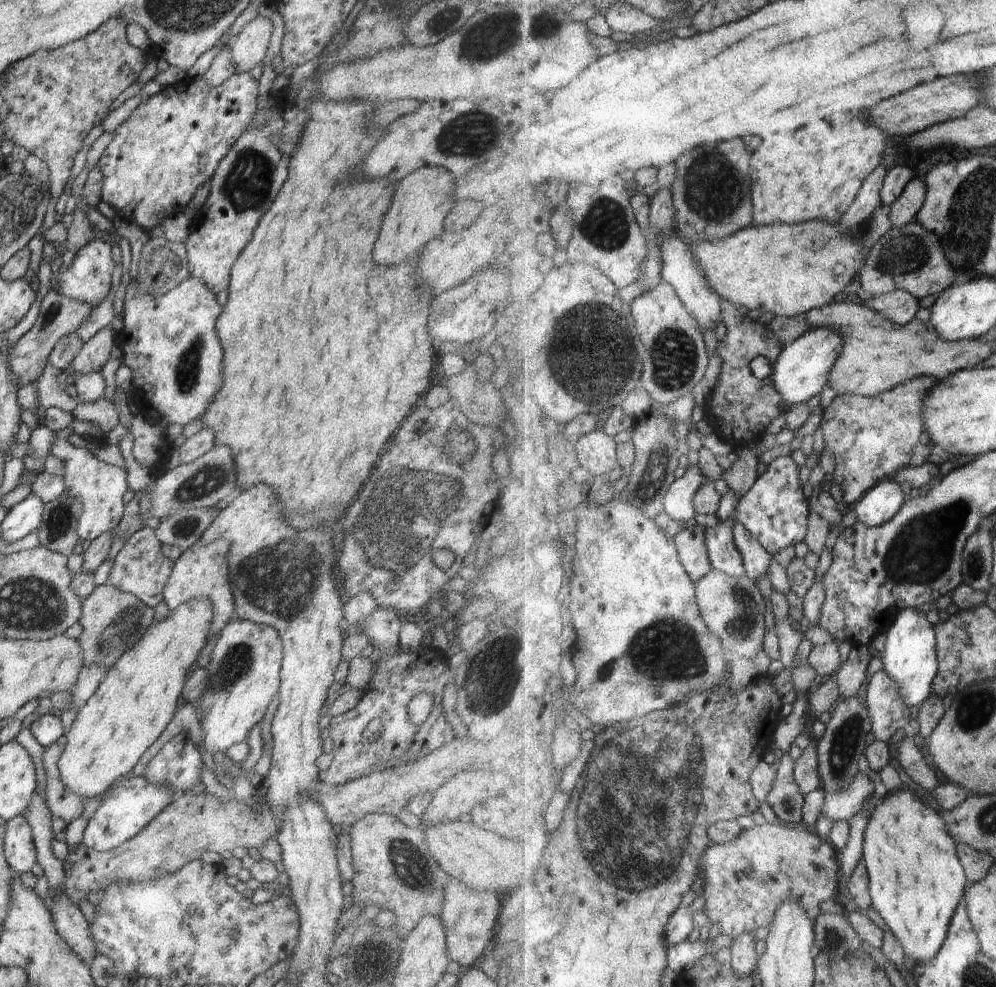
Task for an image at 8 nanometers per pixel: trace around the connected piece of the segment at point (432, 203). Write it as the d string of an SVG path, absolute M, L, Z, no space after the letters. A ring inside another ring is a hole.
M420 168L400 180L396 188L396 196L390 202L390 208L382 220L382 230L374 244L372 260L382 266L406 262L418 254L420 248L428 244L428 240L438 238L444 232L446 212L452 210L452 202L448 194L452 190L450 172L442 168Z

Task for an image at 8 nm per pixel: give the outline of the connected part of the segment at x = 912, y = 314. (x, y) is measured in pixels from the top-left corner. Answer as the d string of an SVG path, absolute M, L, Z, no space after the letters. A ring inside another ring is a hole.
M901 289L900 291L890 291L881 295L876 295L874 300L870 300L867 306L878 312L882 312L884 316L888 316L890 320L894 320L896 324L910 324L916 320L916 314L922 308L921 299L910 290Z

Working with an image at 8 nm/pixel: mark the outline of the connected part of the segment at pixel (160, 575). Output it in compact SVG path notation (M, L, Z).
M144 527L126 540L124 546L114 558L114 565L107 578L107 584L112 584L120 592L130 593L139 598L144 604L155 608L163 601L163 590L166 580L170 578L174 561L164 557L160 551L161 544L156 533Z

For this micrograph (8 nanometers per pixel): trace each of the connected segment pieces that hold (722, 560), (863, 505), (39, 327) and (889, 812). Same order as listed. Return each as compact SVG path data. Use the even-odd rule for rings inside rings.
M720 518L720 524L708 527L706 542L710 550L710 560L715 570L729 573L730 576L744 576L747 574L744 553L736 544L734 520Z
M893 478L874 487L860 503L856 512L858 521L870 526L882 526L890 522L906 504L906 490Z
M48 291L41 301L36 322L17 343L13 344L12 352L8 354L8 366L18 388L35 383L40 378L44 366L49 363L50 353L56 343L68 333L76 333L82 322L95 308L94 304L78 302L58 292Z
M895 790L876 807L865 830L864 856L869 869L873 893L873 907L901 942L905 954L917 964L934 962L938 952L945 947L958 908L965 900L967 887L971 884L958 850L959 842L950 832L944 812L926 806L914 792Z

